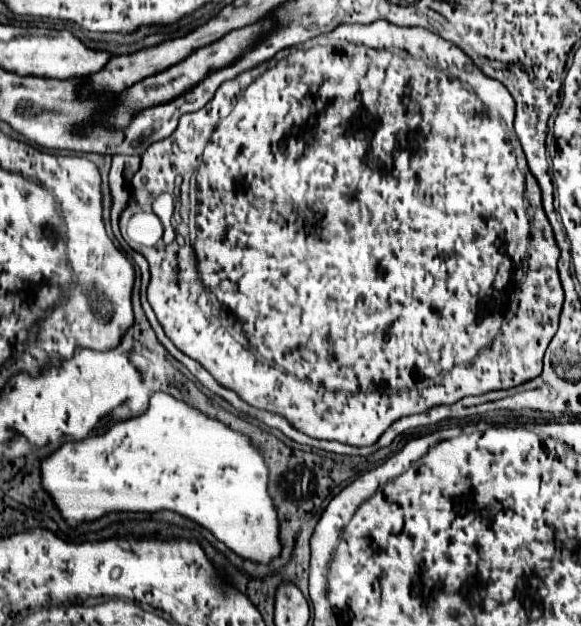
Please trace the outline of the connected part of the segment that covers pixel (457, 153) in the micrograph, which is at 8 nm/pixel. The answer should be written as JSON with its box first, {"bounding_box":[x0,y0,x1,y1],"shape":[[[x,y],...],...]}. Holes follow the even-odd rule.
{"bounding_box":[121,21,563,447],"shape":[[[375,21],[371,25],[339,25],[329,35],[319,35],[307,43],[287,47],[267,65],[259,65],[221,83],[215,97],[201,111],[183,115],[173,135],[147,147],[141,169],[133,177],[135,185],[145,179],[153,193],[159,195],[175,193],[175,187],[179,185],[181,205],[187,205],[189,179],[203,153],[197,167],[195,255],[187,257],[187,263],[191,265],[181,269],[183,259],[179,261],[177,257],[177,243],[159,243],[155,247],[133,243],[127,237],[127,221],[135,211],[125,209],[121,215],[123,239],[149,261],[151,283],[147,299],[165,335],[179,351],[201,363],[223,387],[235,391],[251,407],[283,415],[297,431],[303,431],[309,437],[339,441],[353,447],[373,445],[391,423],[405,415],[423,413],[443,403],[455,403],[467,395],[483,395],[491,389],[511,389],[537,377],[543,367],[545,349],[559,325],[563,289],[557,273],[559,249],[551,225],[547,219],[531,219],[527,215],[523,186],[526,186],[529,207],[542,209],[541,191],[536,179],[530,173],[525,179],[517,167],[513,149],[515,108],[511,93],[499,81],[483,75],[457,45],[423,27],[397,27],[387,21]],[[211,307],[221,321],[213,319]]]}

